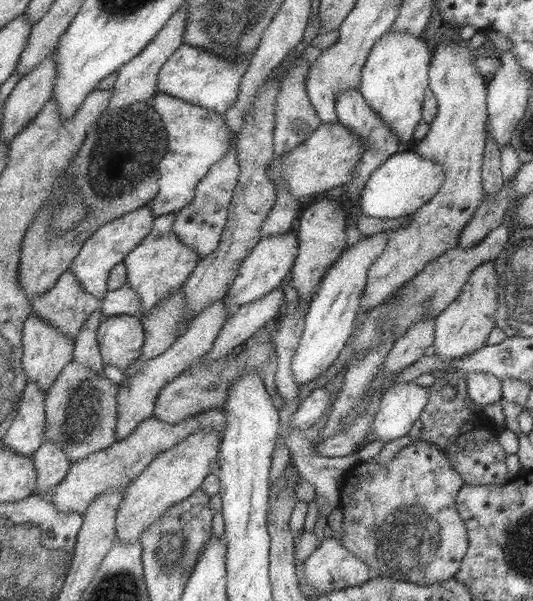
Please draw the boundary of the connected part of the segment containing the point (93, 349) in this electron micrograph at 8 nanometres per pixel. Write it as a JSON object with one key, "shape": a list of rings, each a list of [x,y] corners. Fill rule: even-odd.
{"shape":[[[100,309],[92,311],[88,315],[88,319],[84,321],[84,325],[80,327],[78,335],[73,338],[72,360],[76,361],[83,369],[95,372],[96,374],[102,374],[104,367],[96,341],[96,328],[103,317],[104,315]]]}

